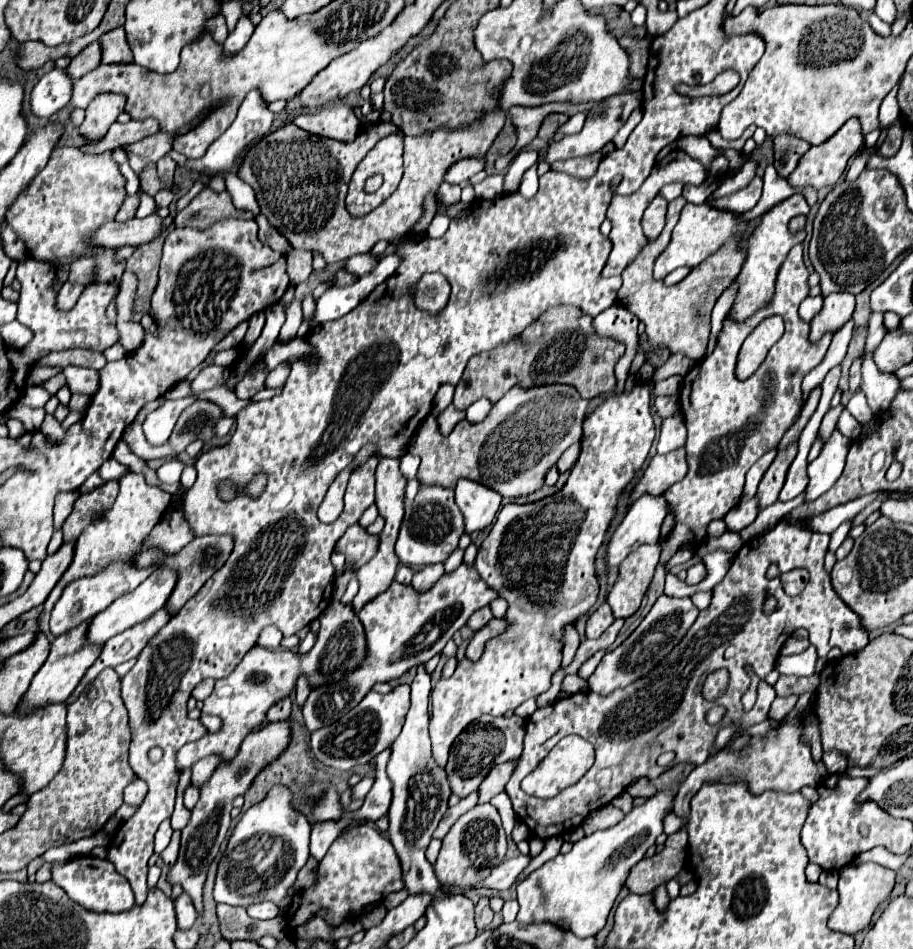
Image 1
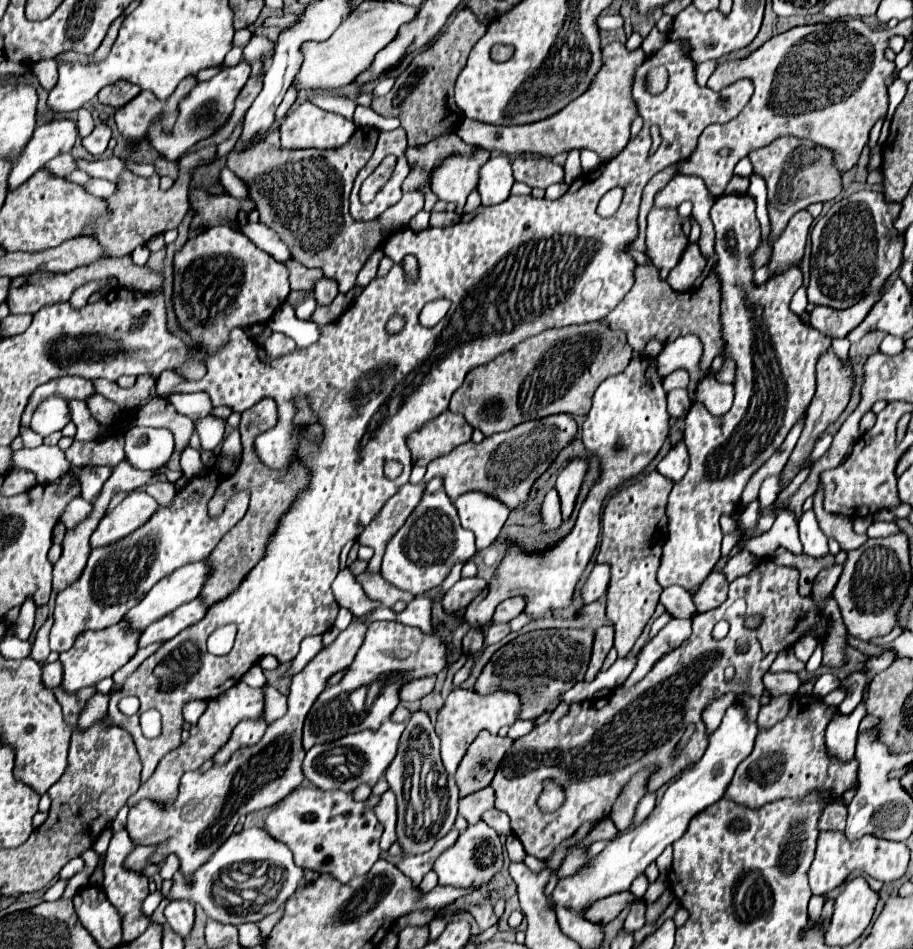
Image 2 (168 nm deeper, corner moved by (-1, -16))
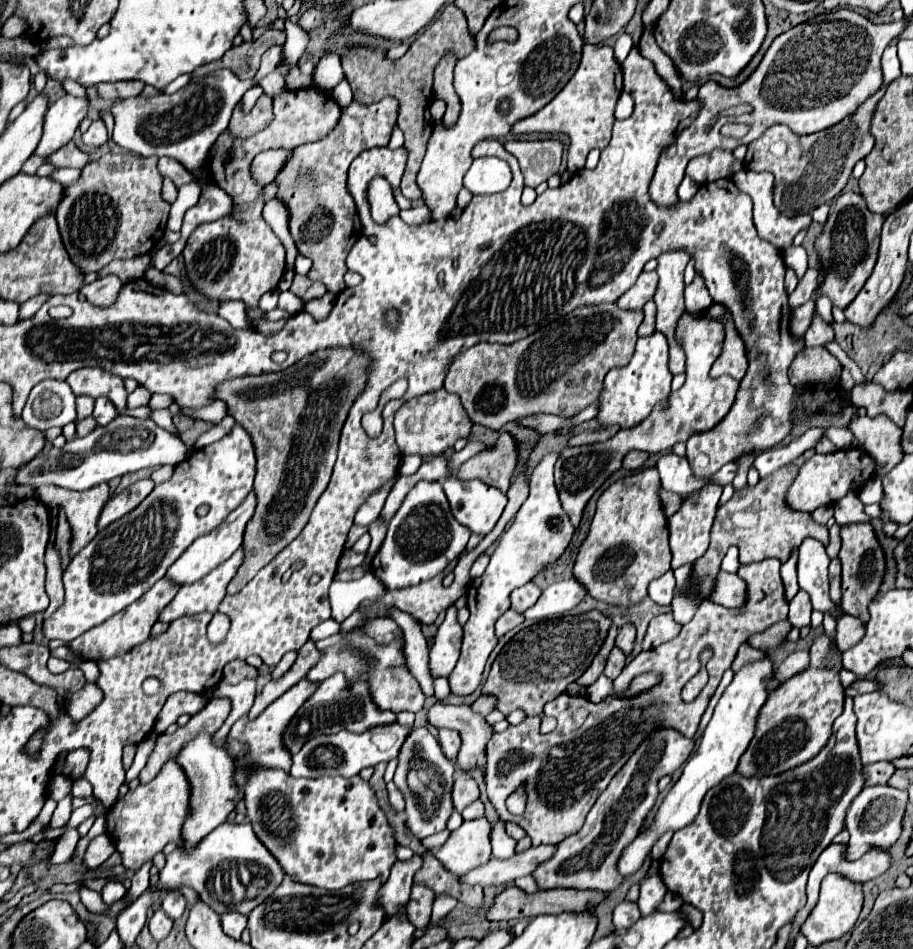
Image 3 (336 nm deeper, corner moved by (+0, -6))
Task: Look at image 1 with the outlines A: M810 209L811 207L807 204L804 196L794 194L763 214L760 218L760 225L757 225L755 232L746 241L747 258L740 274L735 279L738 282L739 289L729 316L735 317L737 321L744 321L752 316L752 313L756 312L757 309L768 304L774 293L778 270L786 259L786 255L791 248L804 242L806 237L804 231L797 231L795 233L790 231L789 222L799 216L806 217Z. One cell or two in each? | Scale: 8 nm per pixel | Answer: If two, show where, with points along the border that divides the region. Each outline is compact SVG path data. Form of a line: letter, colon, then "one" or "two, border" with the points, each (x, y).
A: one

